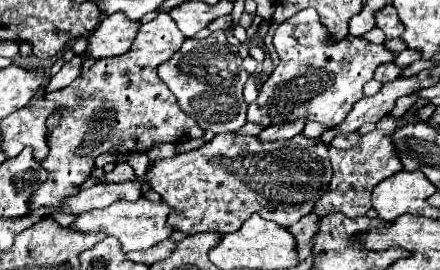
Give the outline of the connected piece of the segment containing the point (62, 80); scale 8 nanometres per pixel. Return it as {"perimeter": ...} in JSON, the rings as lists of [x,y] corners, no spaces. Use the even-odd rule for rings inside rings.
{"perimeter":[[[77,55],[77,57],[73,57],[69,63],[65,63],[65,65],[61,67],[61,71],[49,79],[49,83],[47,83],[47,87],[45,87],[45,93],[53,93],[53,91],[57,91],[57,89],[61,89],[61,87],[67,87],[67,85],[79,75],[79,67],[81,67],[81,63],[83,63],[81,57],[83,57],[83,55]]]}

